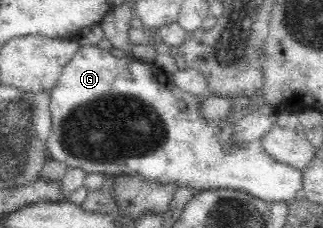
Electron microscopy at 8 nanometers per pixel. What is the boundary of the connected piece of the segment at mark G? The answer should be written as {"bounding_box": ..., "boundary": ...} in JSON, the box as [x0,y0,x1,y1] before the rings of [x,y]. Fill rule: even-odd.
{"bounding_box":[45,45,303,204],"boundary":[[[86,45],[80,47],[76,56],[72,58],[66,66],[64,66],[62,73],[56,86],[51,89],[50,96],[50,113],[52,113],[52,128],[50,130],[50,136],[48,142],[45,146],[50,149],[50,155],[52,158],[59,160],[68,164],[69,167],[78,167],[86,170],[86,173],[91,172],[101,172],[104,175],[134,175],[140,176],[143,180],[165,183],[168,181],[174,181],[178,183],[178,186],[182,184],[188,184],[188,186],[193,186],[194,190],[206,190],[213,188],[229,188],[236,190],[245,190],[246,192],[252,194],[253,197],[259,198],[264,202],[271,203],[284,203],[287,204],[291,200],[301,196],[303,186],[302,186],[302,176],[303,171],[294,166],[290,166],[285,162],[279,162],[275,158],[268,156],[260,146],[259,139],[252,140],[248,142],[246,146],[233,146],[231,142],[231,134],[233,131],[233,124],[228,125],[226,118],[220,120],[220,122],[204,122],[200,115],[198,114],[198,107],[200,106],[201,98],[196,98],[195,96],[188,95],[188,93],[178,89],[172,82],[172,78],[169,74],[165,73],[160,67],[156,66],[154,63],[144,63],[140,60],[133,61],[132,59],[118,58],[113,56],[109,51],[99,48],[96,45]]]}

